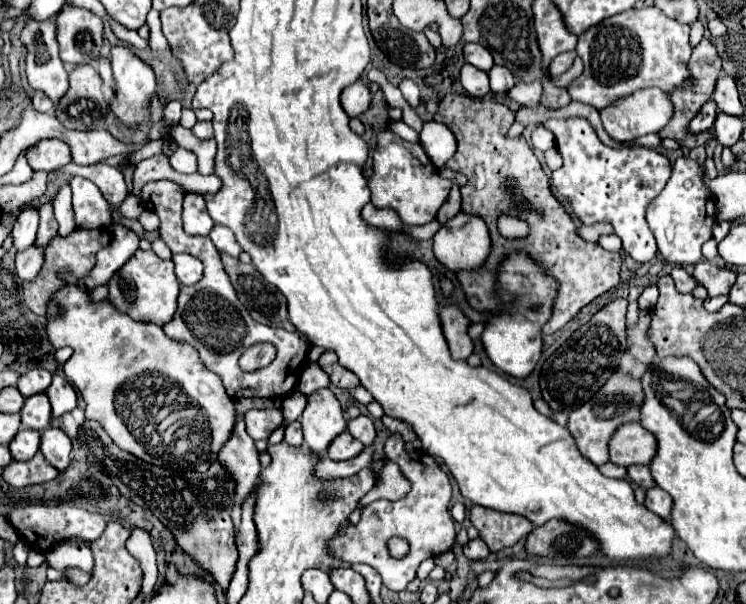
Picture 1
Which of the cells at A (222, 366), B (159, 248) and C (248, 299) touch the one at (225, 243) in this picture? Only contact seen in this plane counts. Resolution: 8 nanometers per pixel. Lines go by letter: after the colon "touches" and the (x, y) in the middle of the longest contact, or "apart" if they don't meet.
A: touches (213, 243)
B: apart
C: touches (228, 253)

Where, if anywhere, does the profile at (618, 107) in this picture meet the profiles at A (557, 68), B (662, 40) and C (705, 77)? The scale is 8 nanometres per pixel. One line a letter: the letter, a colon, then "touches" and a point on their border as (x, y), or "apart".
A: apart
B: touches (634, 91)
C: touches (672, 113)

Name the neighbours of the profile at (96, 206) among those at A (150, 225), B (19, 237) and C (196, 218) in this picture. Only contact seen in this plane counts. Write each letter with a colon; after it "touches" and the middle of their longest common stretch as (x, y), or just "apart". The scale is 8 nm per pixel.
A: apart
B: apart
C: apart

